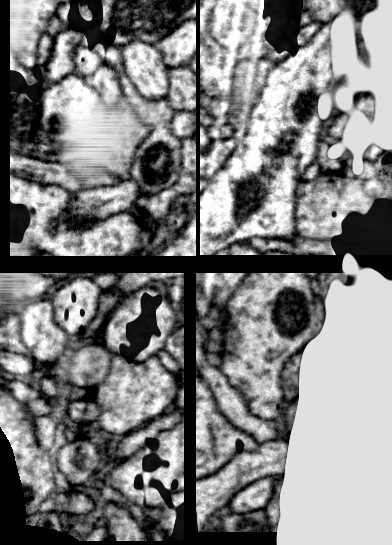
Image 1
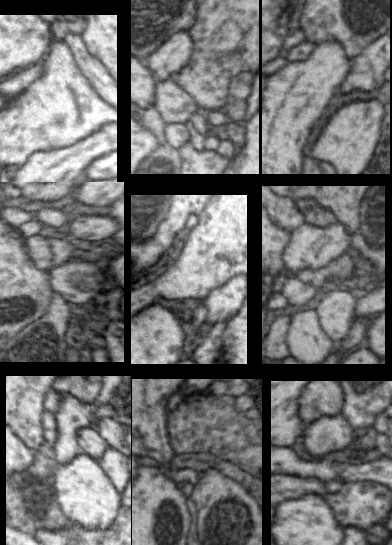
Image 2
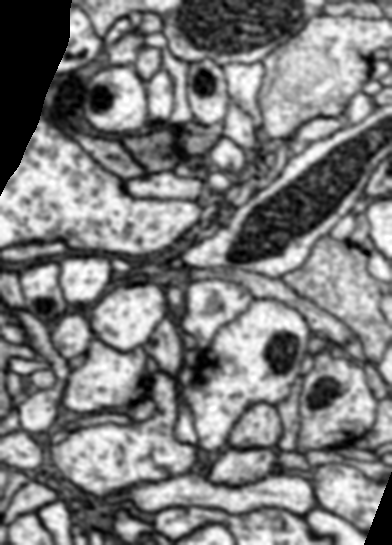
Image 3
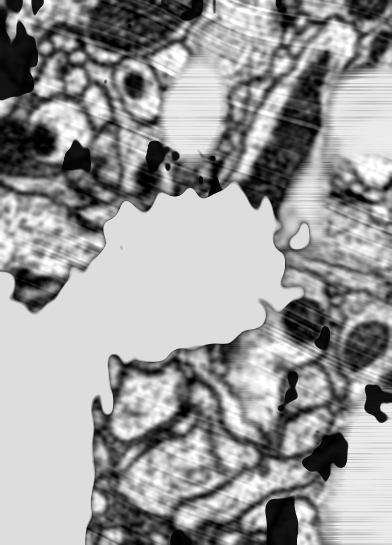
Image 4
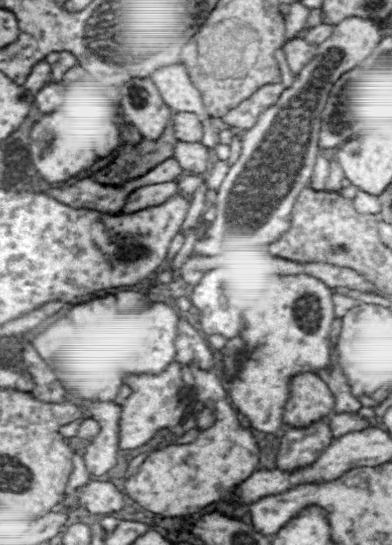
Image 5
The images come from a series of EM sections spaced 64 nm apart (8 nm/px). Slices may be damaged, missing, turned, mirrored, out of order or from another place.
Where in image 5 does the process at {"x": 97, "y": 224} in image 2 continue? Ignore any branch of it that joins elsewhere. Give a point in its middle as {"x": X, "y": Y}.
{"x": 88, "y": 431}

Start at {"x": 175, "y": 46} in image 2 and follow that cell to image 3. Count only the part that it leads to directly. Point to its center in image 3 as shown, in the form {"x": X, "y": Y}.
{"x": 243, "y": 84}

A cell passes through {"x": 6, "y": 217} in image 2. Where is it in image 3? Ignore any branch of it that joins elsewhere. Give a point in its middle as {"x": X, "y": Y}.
{"x": 16, "y": 334}

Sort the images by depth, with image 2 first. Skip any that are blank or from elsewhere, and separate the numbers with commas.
2, 1, 4, 3, 5

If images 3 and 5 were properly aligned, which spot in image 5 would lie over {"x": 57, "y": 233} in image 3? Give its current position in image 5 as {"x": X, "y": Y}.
{"x": 52, "y": 285}

